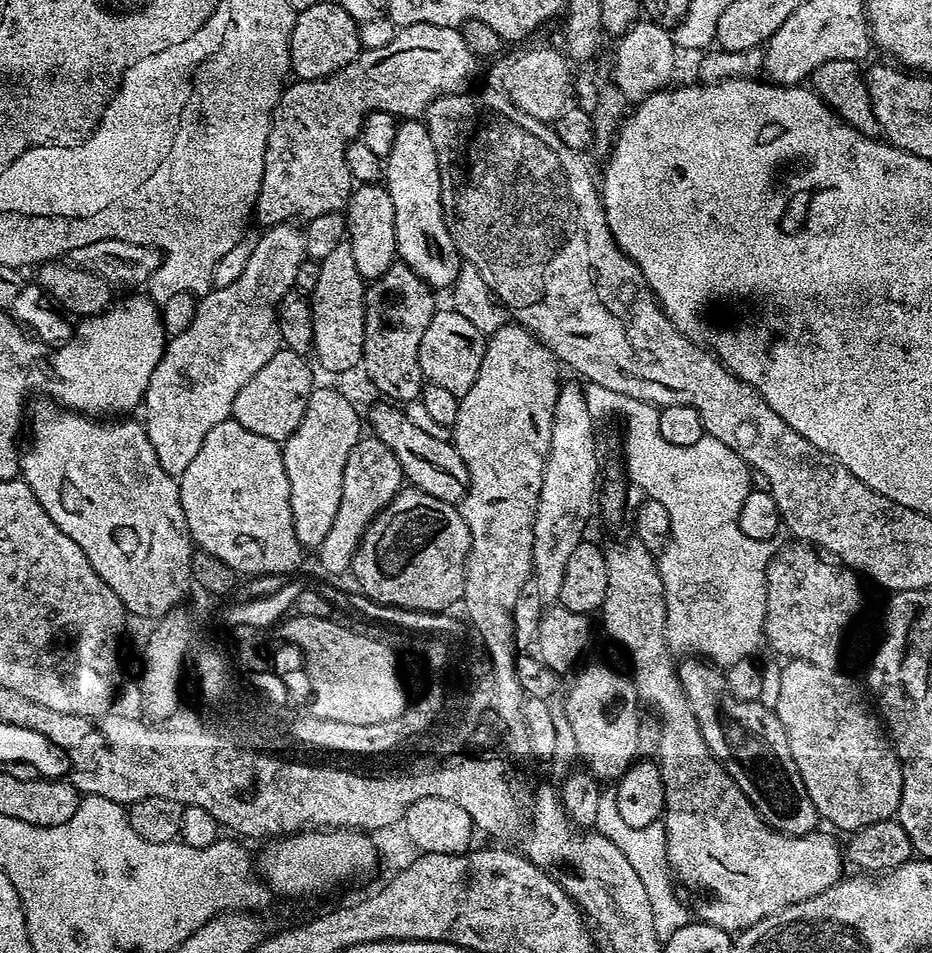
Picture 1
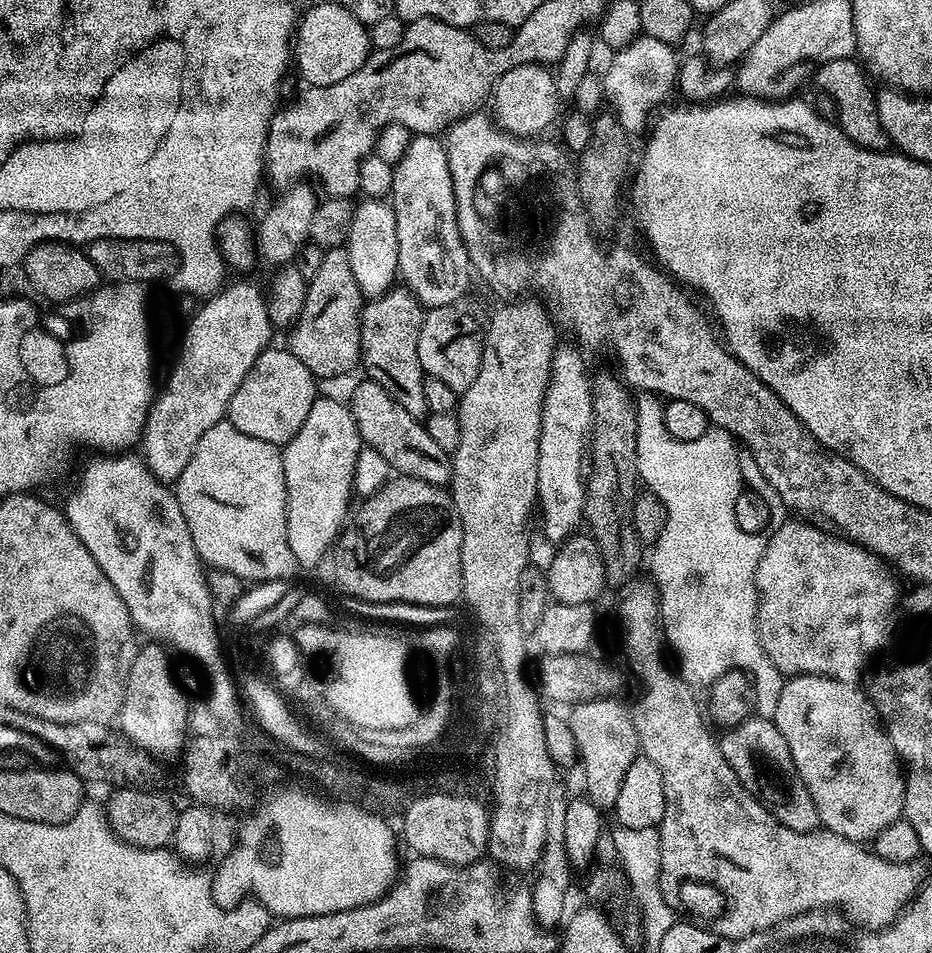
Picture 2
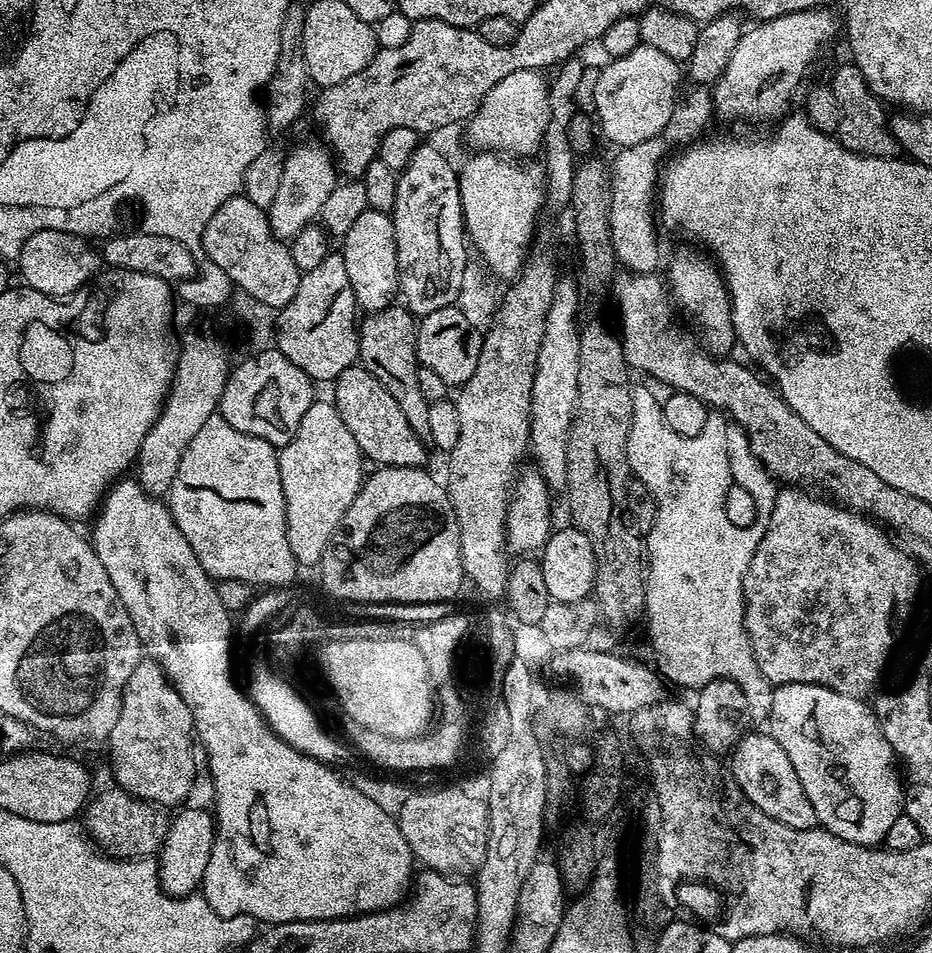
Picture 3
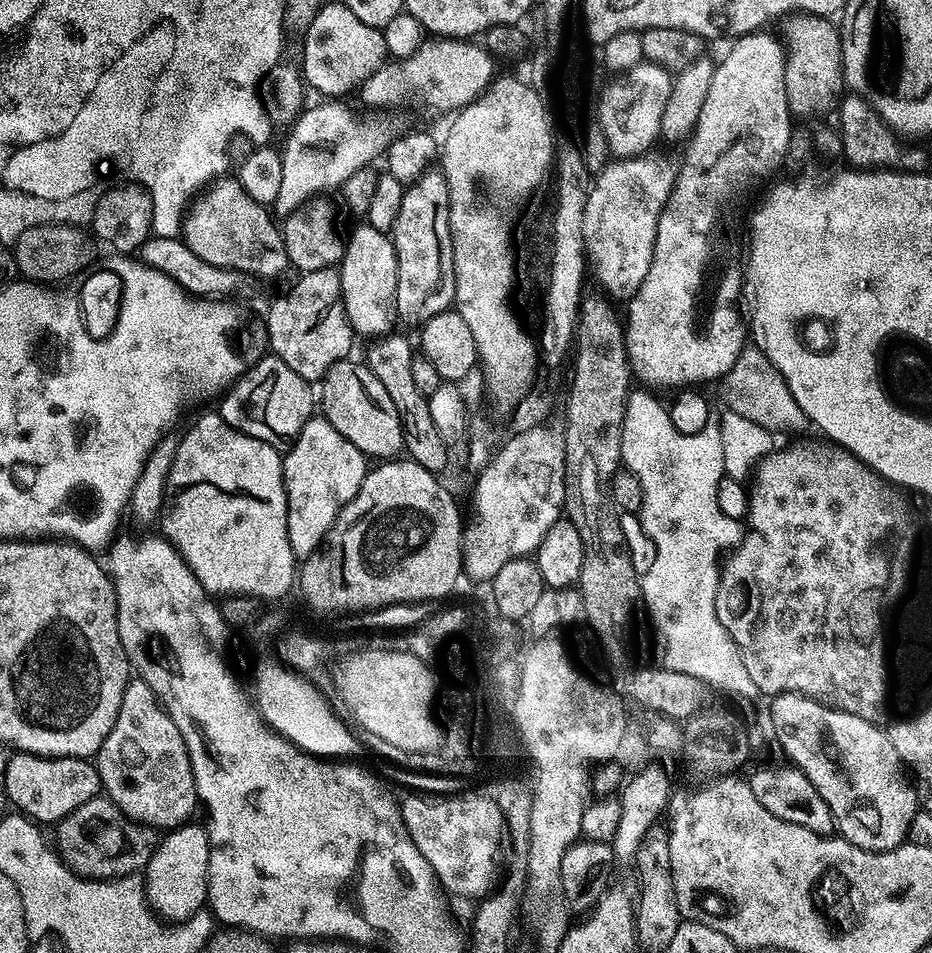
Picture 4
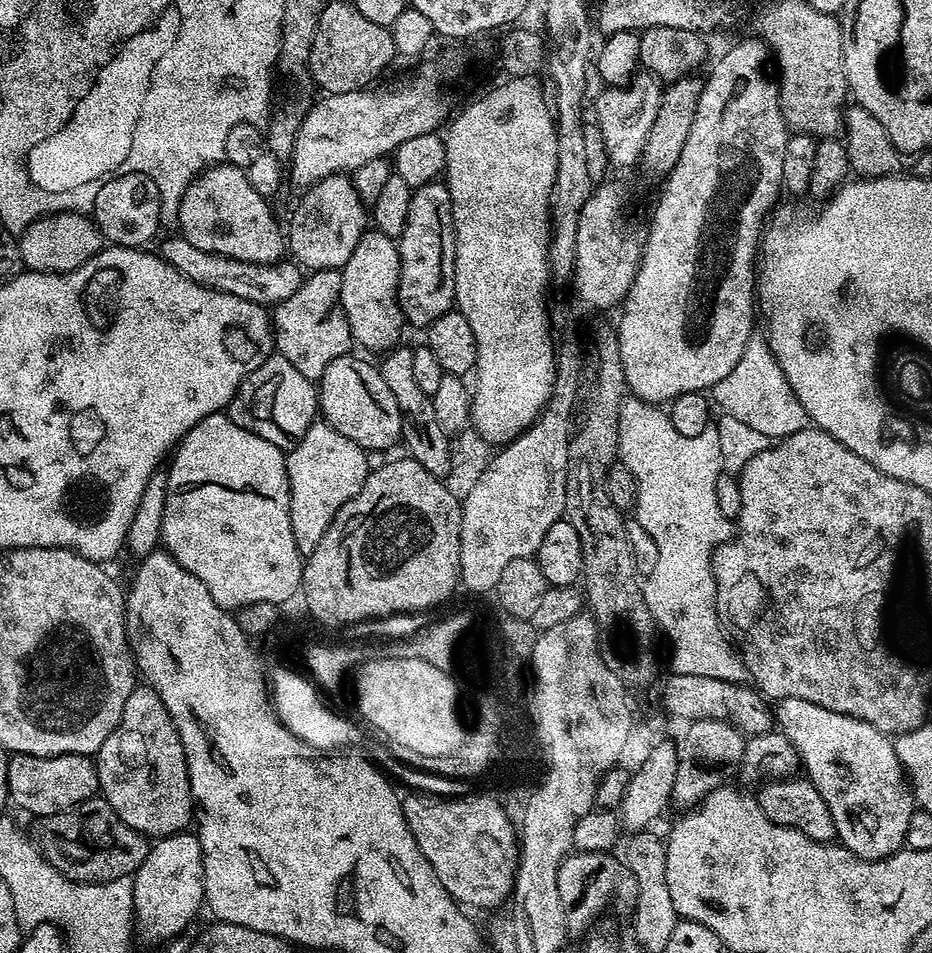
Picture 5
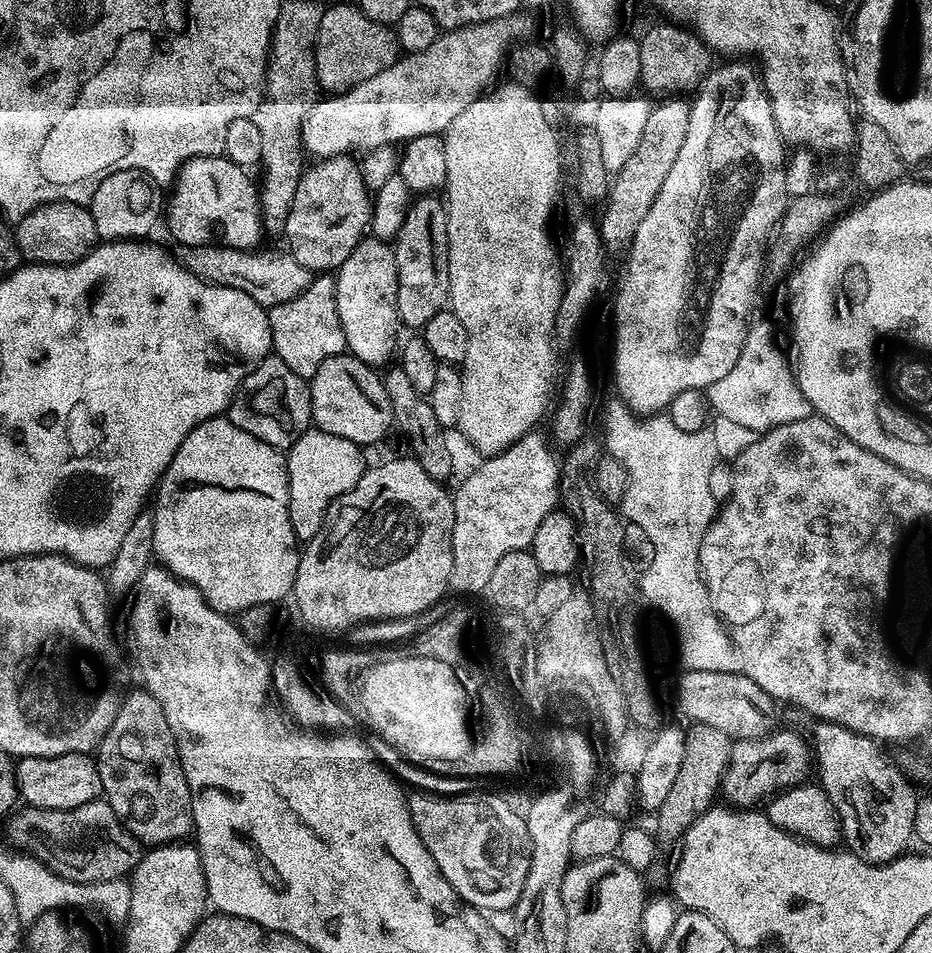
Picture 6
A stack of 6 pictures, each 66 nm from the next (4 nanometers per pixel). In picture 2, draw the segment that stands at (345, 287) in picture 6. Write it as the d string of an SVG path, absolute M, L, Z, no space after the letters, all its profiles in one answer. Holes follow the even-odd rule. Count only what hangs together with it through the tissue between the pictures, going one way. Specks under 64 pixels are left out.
M367 198L361 199L361 201L361 204L355 205L356 213L350 222L346 247L350 254L350 270L354 270L354 282L358 282L361 296L375 298L386 294L398 280L398 226L391 203Z

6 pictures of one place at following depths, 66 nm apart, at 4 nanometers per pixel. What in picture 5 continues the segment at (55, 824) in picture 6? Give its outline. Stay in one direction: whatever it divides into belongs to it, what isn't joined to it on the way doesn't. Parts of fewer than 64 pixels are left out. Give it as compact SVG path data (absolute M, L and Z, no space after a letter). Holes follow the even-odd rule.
M102 798L87 800L69 812L60 812L57 816L45 816L41 824L44 825L34 832L34 836L44 857L64 876L78 880L82 885L105 884L111 880L125 879L133 875L145 861L150 847L149 839L132 827L126 826L118 818L117 812Z

